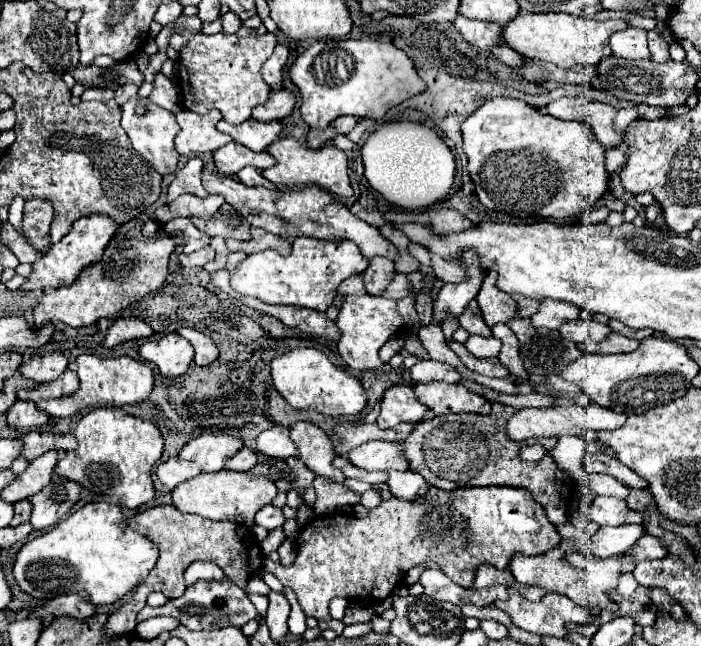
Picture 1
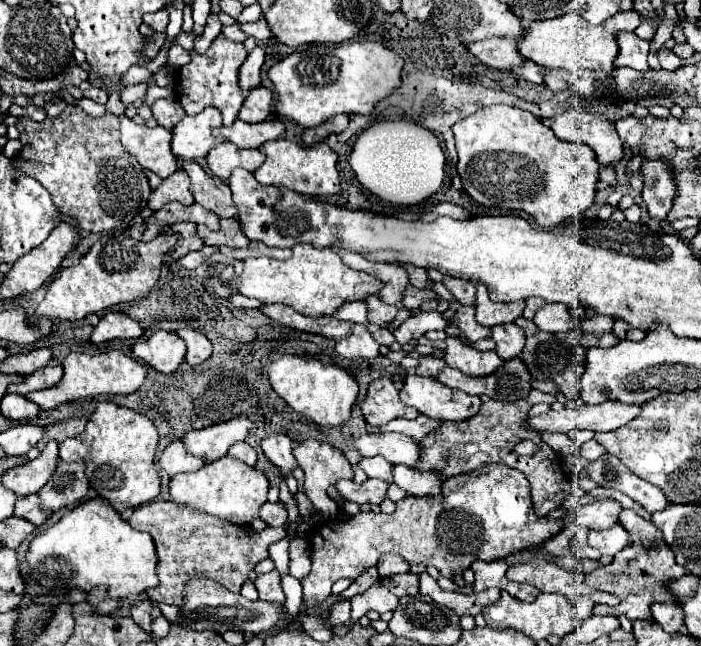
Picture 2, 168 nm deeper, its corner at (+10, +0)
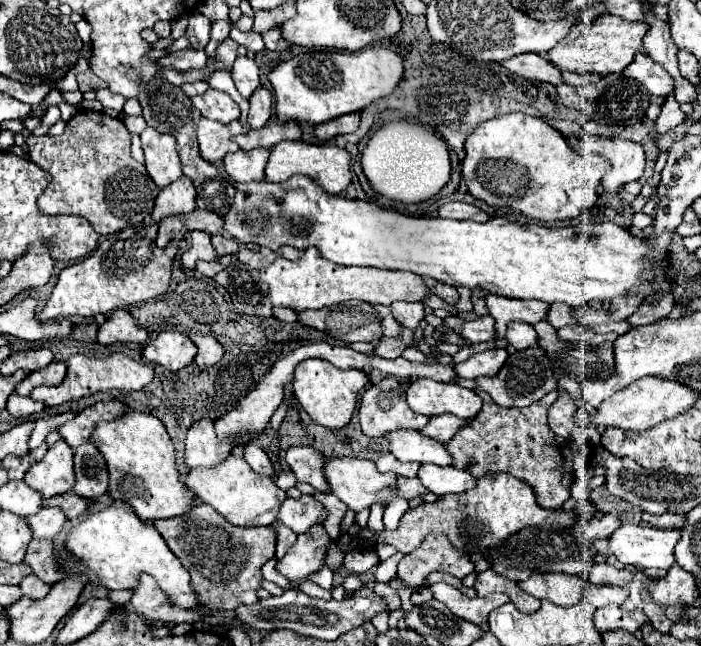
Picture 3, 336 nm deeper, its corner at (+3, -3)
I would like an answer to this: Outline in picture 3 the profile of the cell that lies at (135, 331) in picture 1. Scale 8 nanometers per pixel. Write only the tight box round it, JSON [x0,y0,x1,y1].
[97,309,149,345]

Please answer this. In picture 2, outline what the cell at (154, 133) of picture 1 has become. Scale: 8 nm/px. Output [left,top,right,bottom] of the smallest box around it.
[120,114,176,178]

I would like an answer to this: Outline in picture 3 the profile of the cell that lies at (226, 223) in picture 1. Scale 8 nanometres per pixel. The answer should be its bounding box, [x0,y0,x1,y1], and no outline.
[211,235,245,255]

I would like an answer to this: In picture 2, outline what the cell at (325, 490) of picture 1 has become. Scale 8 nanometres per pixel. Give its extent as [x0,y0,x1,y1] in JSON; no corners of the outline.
[334,480,386,504]

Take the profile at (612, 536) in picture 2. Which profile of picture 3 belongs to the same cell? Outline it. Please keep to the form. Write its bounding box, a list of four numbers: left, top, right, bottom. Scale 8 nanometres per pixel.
[609,525,679,569]

